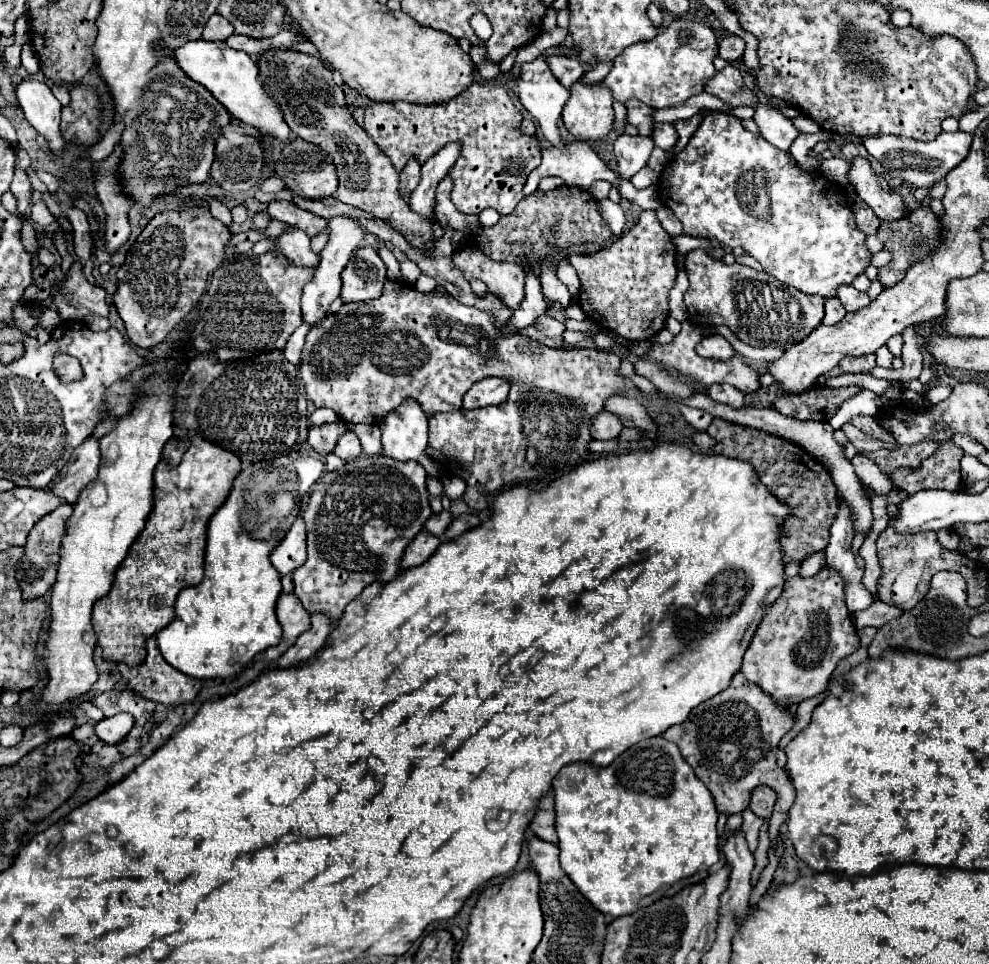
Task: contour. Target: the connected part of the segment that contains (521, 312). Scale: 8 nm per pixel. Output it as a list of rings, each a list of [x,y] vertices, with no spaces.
[[[524,268],[524,270],[526,270],[526,296],[524,296],[520,308],[512,312],[512,318],[508,320],[508,324],[500,328],[502,334],[518,334],[520,330],[534,324],[534,320],[540,314],[544,314],[544,310],[546,310],[546,302],[542,298],[538,278],[534,276],[532,270],[528,270],[528,268]]]

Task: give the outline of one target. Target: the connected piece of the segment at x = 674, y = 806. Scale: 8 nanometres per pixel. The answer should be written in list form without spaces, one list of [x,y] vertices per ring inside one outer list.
[[[654,736],[648,740],[642,740],[634,746],[630,746],[624,754],[620,754],[610,766],[606,768],[596,768],[592,764],[586,762],[576,762],[570,764],[566,768],[562,768],[558,772],[558,776],[552,782],[552,790],[554,790],[554,810],[556,810],[556,834],[558,834],[558,848],[560,848],[560,864],[562,870],[572,878],[572,882],[576,884],[576,888],[584,894],[584,898],[602,914],[610,916],[610,918],[620,918],[620,916],[628,916],[634,910],[638,910],[640,906],[646,904],[646,898],[650,898],[652,894],[664,894],[668,892],[676,882],[690,878],[698,872],[708,870],[712,864],[716,864],[720,860],[720,852],[718,852],[718,830],[716,830],[716,820],[718,820],[718,812],[714,806],[714,798],[708,792],[708,788],[694,776],[692,768],[684,762],[680,750],[676,744],[664,740],[662,736]]]

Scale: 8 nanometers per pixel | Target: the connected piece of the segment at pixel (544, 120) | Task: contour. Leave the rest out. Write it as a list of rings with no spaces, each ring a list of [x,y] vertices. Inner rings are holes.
[[[538,56],[536,60],[522,64],[522,72],[518,76],[518,98],[522,102],[522,106],[532,114],[532,118],[540,124],[542,136],[552,144],[552,146],[566,146],[566,142],[560,140],[560,132],[558,132],[558,120],[562,114],[562,108],[566,104],[566,100],[570,98],[570,90],[566,90],[550,72],[550,66],[546,62],[546,56]]]

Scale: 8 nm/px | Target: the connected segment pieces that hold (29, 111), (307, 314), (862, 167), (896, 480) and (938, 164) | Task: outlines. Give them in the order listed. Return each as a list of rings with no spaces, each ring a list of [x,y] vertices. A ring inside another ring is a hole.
[[[22,80],[16,90],[18,102],[24,110],[26,120],[36,128],[40,136],[48,142],[52,152],[64,152],[66,142],[60,132],[60,102],[54,98],[50,86],[38,80]]]
[[[334,216],[334,218],[328,218],[328,228],[330,228],[330,238],[328,238],[328,244],[326,248],[320,252],[320,264],[314,272],[314,278],[312,282],[308,282],[304,286],[304,296],[302,296],[302,318],[310,324],[322,320],[326,314],[328,314],[328,306],[340,296],[340,290],[342,290],[342,270],[346,268],[346,262],[350,262],[354,250],[360,248],[362,240],[364,240],[364,228],[358,224],[356,218],[350,218],[350,216]]]
[[[856,156],[850,160],[848,180],[854,186],[856,194],[876,212],[880,220],[896,220],[908,214],[908,208],[902,202],[900,194],[896,194],[884,178],[874,174],[866,158]]]
[[[952,438],[938,442],[936,452],[922,462],[918,470],[902,470],[888,474],[894,486],[906,490],[908,494],[916,494],[918,490],[938,488],[938,490],[958,490],[962,482],[960,460],[964,450],[954,444]]]
[[[942,132],[938,138],[930,142],[916,142],[910,138],[898,138],[898,136],[870,136],[862,138],[864,148],[868,150],[870,156],[874,156],[884,172],[892,178],[900,178],[904,184],[910,188],[932,188],[936,182],[944,180],[944,176],[958,166],[966,158],[966,152],[970,150],[972,144],[972,134],[966,132]]]

